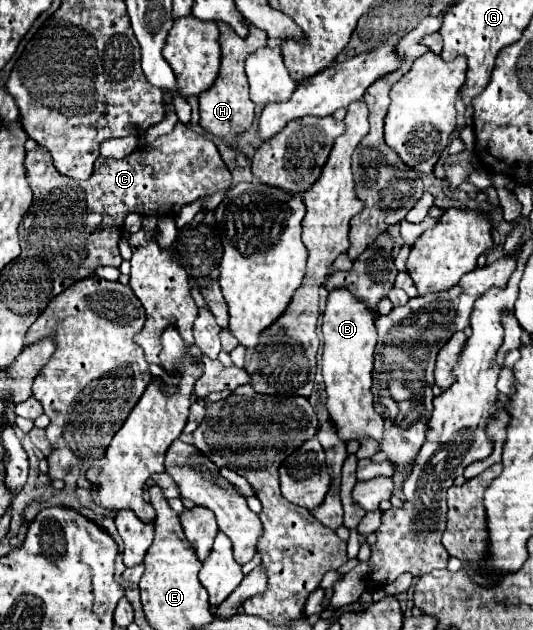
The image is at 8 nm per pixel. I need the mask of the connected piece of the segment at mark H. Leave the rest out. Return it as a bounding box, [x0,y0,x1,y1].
[198,25,266,149]

